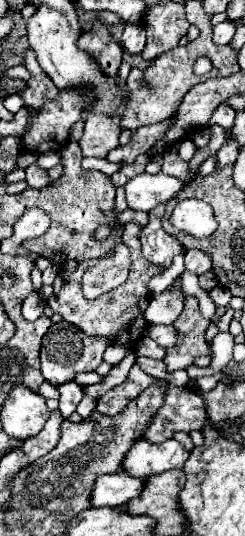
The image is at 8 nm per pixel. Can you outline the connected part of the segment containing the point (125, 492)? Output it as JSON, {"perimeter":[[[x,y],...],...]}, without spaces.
{"perimeter":[[[116,472],[110,476],[108,474],[98,476],[92,488],[90,504],[94,508],[102,508],[102,506],[118,508],[118,506],[124,506],[128,500],[136,498],[142,492],[142,488],[144,488],[142,478],[132,478],[124,472]]]}

